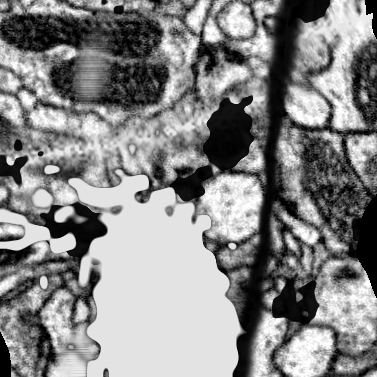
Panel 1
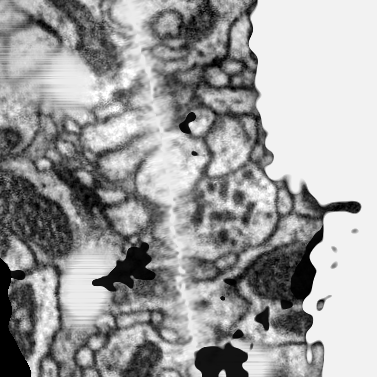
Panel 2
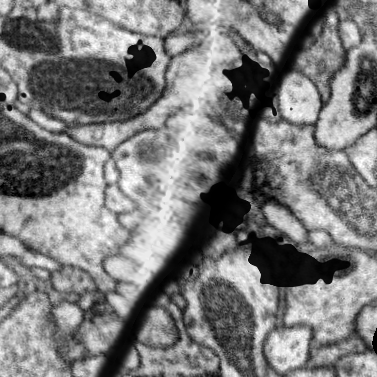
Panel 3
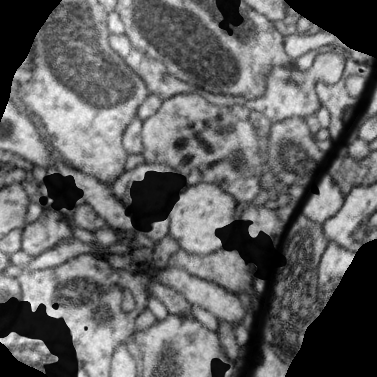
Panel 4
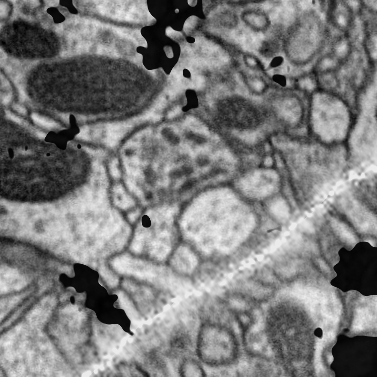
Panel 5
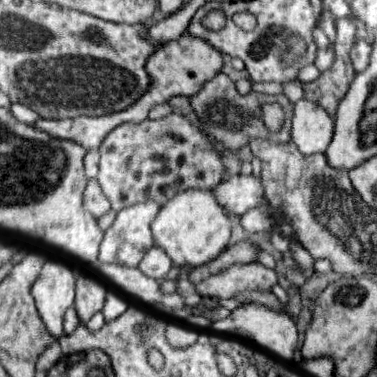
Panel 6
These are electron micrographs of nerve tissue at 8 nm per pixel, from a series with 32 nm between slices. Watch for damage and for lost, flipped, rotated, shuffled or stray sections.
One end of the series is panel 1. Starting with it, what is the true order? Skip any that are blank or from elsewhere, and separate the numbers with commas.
1, 4, 2, 6, 5, 3

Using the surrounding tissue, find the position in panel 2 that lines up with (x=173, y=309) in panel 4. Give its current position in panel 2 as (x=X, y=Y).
(x=134, y=91)

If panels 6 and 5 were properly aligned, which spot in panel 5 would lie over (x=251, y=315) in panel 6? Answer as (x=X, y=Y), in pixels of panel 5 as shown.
(x=298, y=293)

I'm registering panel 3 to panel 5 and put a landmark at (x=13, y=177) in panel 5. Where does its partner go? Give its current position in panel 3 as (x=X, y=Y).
(x=8, y=173)

